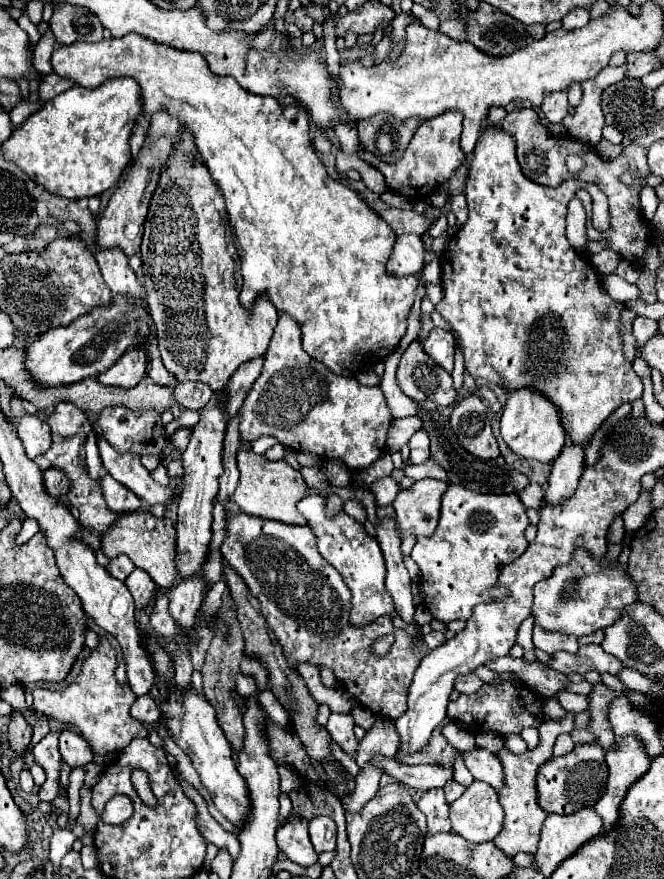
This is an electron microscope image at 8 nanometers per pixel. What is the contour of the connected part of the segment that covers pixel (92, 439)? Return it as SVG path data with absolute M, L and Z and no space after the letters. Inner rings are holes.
M93 428L89 431L87 441L85 443L85 452L89 475L93 479L100 479L100 471L103 470L103 464L100 459L97 437Z

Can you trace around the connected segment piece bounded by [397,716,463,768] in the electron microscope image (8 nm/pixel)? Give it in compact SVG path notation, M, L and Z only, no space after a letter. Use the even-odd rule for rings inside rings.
M449 716L435 730L435 734L431 736L431 742L425 746L425 750L413 754L413 756L401 756L397 754L397 760L401 764L435 764L435 766L447 766L447 768L455 768L455 760L463 758L463 752L449 746L447 740L443 738L442 729L445 725L451 722Z

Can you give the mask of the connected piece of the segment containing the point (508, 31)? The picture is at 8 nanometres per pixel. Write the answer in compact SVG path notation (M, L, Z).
M481 2L479 10L471 12L467 40L491 56L507 56L533 42L521 22L487 2Z

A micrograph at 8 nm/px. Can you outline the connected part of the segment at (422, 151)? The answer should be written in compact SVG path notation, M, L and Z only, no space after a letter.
M449 110L449 112L441 114L439 118L423 120L421 126L417 128L415 136L411 138L403 158L397 164L379 162L379 158L373 158L365 148L361 148L361 158L367 160L371 166L375 166L385 176L389 190L395 190L413 202L425 200L427 196L431 196L437 190L439 184L447 182L451 178L451 174L455 172L455 168L459 168L459 164L465 160L465 154L459 148L461 120L463 120L463 116L457 110Z

